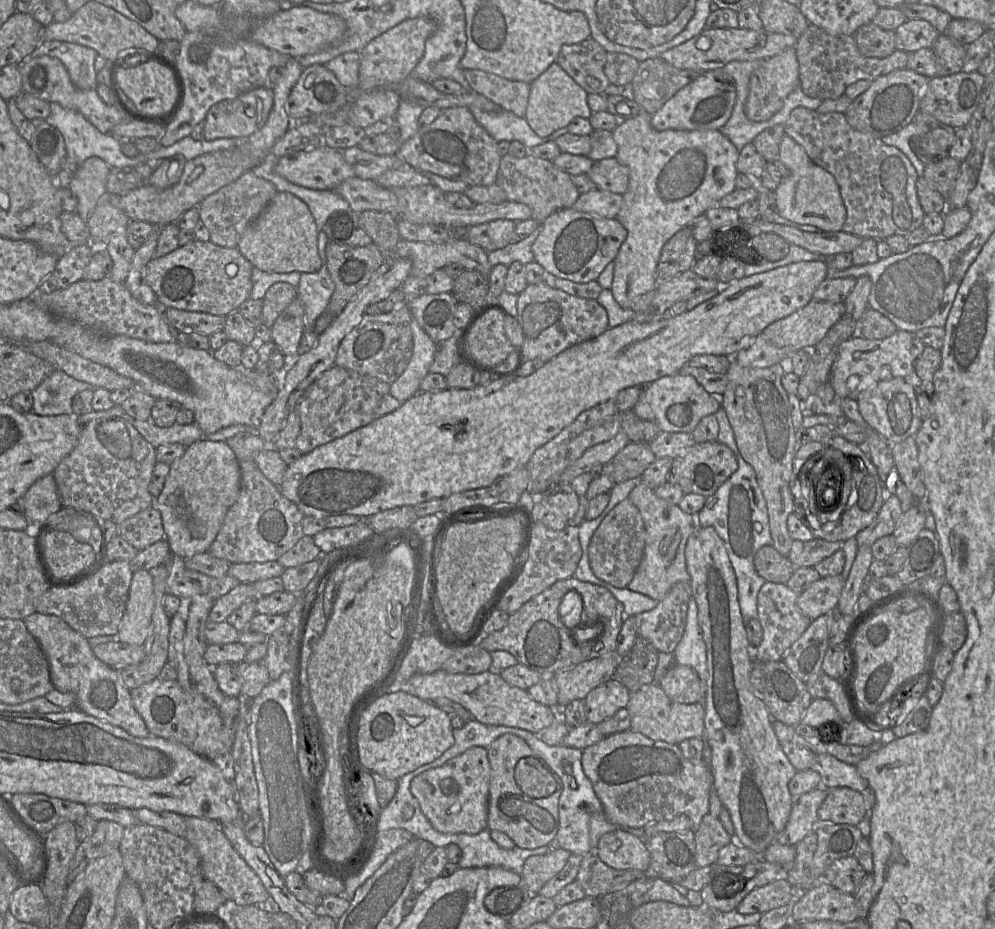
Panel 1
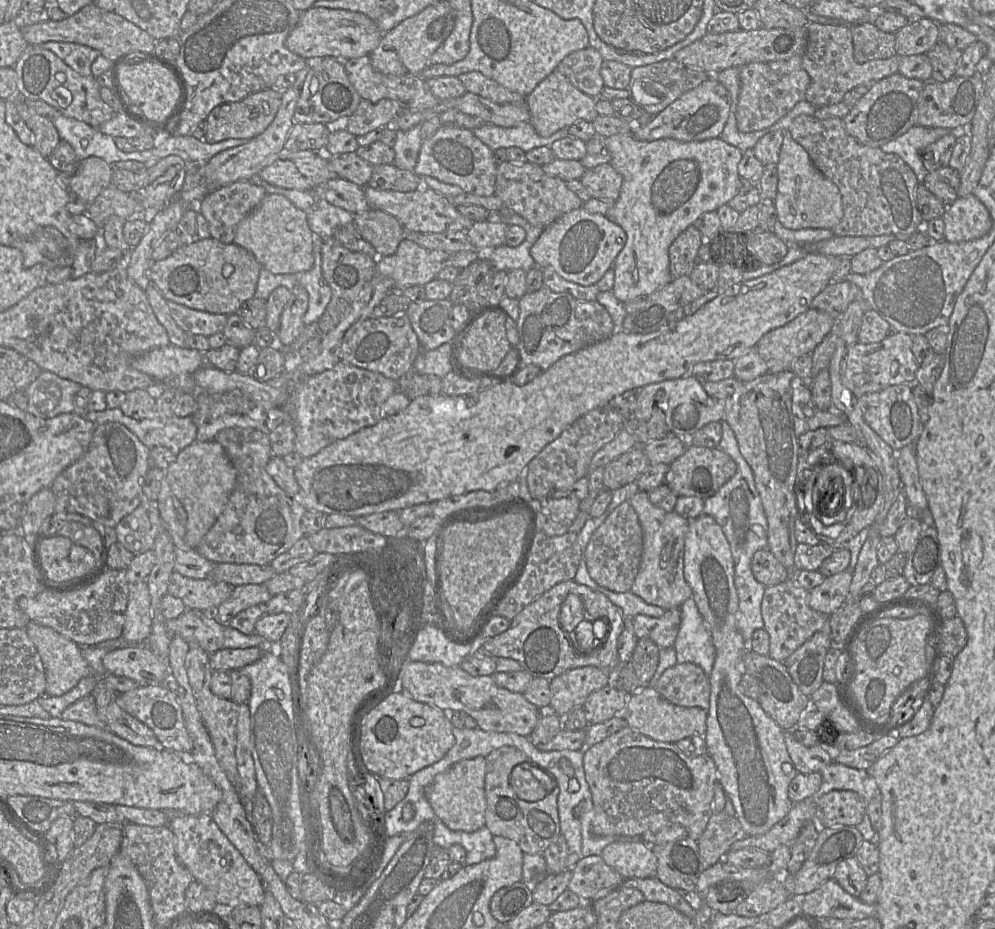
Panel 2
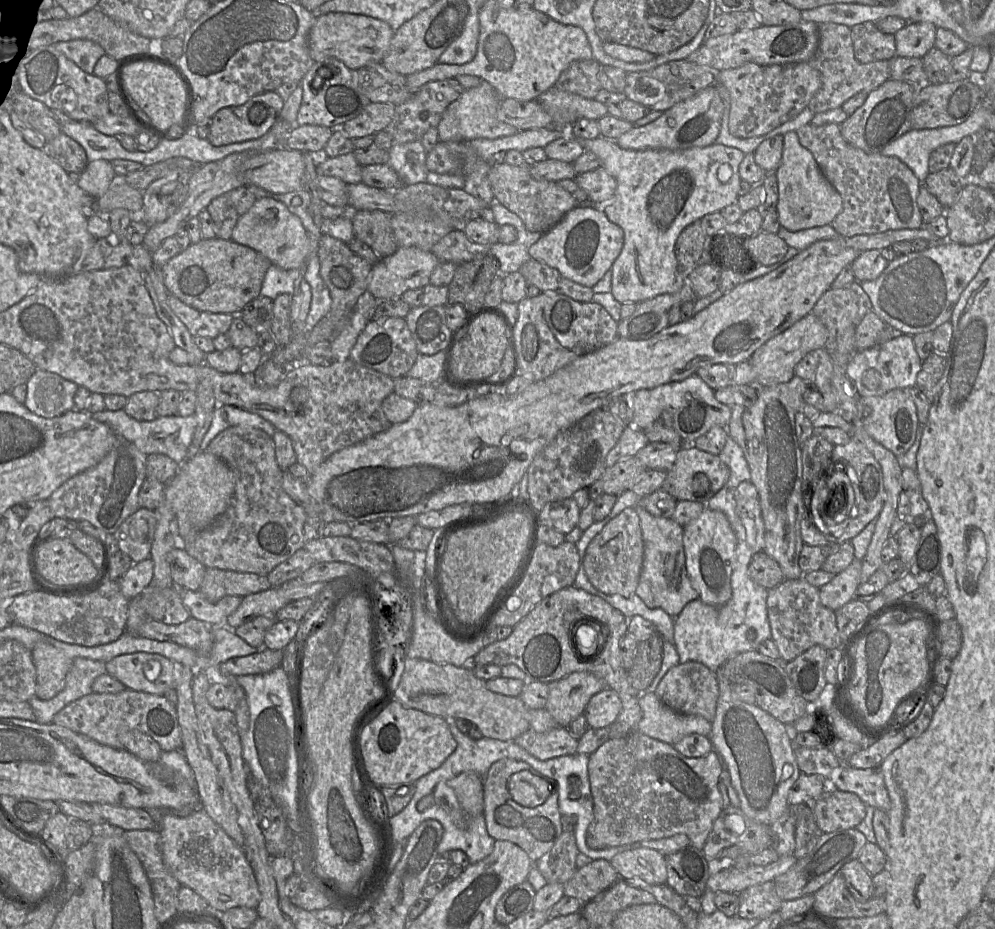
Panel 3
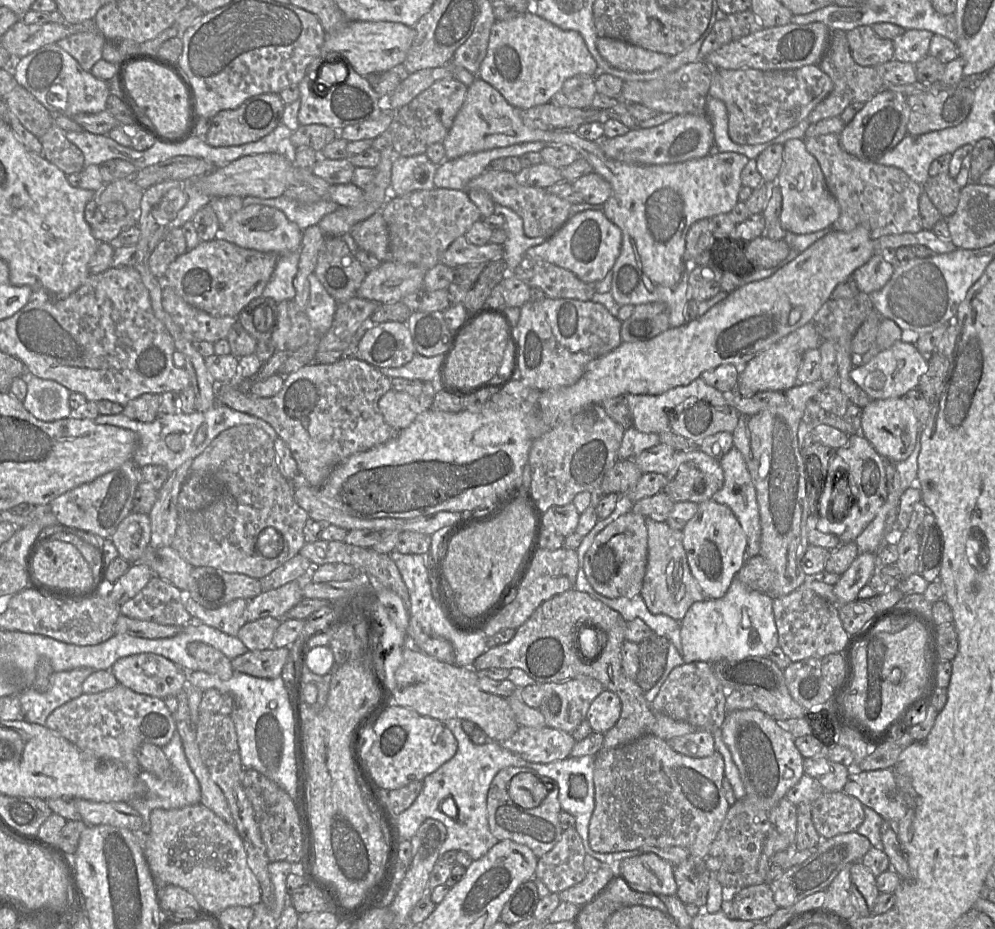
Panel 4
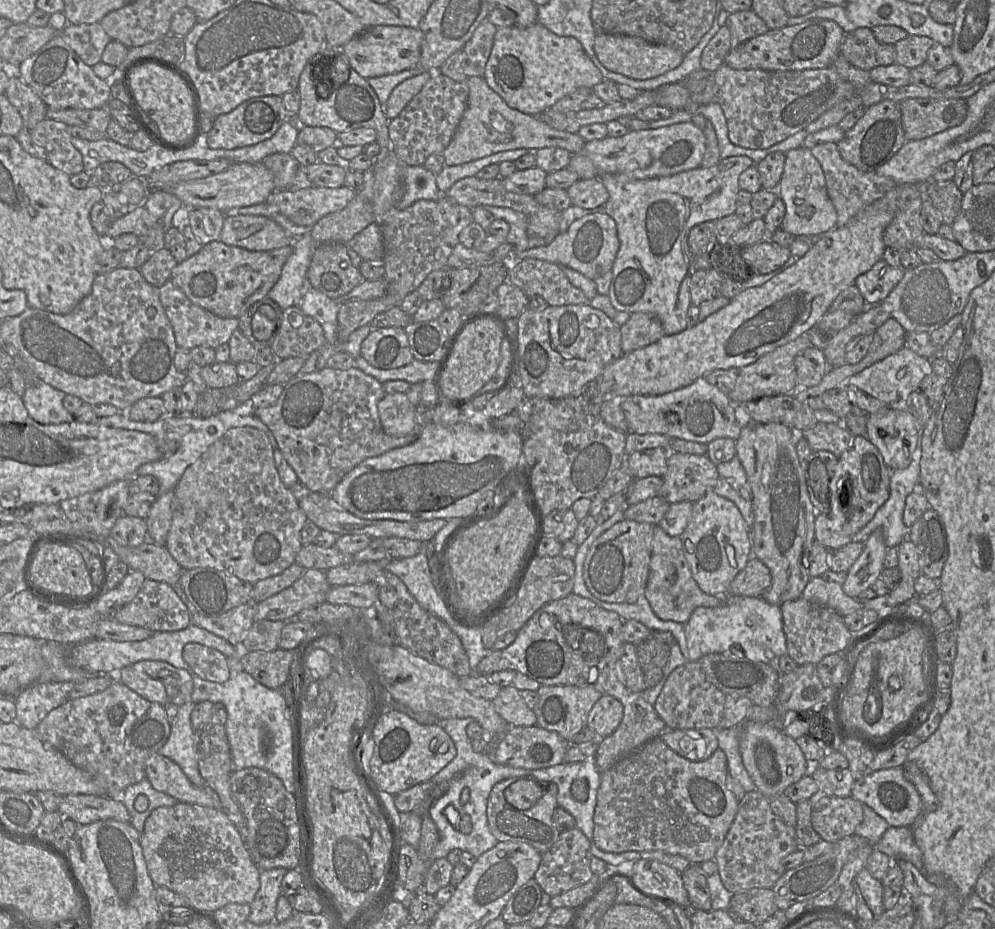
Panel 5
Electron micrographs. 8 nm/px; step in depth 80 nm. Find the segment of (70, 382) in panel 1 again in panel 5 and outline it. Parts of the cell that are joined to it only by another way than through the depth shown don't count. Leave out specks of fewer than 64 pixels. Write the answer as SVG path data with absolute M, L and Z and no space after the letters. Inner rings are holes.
M40 382L36 386L27 386L22 400L29 415L36 422L44 425L61 424L75 421L74 415L63 405L65 396L63 391Z

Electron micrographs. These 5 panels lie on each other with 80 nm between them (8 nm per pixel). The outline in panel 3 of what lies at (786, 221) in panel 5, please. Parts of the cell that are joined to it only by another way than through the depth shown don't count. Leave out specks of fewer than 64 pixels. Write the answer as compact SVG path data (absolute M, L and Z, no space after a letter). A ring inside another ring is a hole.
M794 131L784 134L782 159L775 174L778 183L776 210L779 223L789 231L800 231L831 224L842 211L841 195L825 178L812 153L800 144Z

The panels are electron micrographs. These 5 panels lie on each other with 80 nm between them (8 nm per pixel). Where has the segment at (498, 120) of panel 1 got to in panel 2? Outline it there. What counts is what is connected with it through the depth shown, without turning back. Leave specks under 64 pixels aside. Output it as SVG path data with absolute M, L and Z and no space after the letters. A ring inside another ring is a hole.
M529 122L509 128L484 123L481 127L474 129L473 133L492 151L498 148L518 147L528 152L541 146L550 147L554 141L569 136L568 130L563 128L549 137L542 137L537 134Z

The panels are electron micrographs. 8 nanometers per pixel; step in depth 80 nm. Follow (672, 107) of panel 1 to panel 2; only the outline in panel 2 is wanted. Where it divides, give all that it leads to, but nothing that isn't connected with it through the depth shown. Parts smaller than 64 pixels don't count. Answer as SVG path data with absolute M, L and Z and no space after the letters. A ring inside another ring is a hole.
M711 75L710 78L693 88L660 113L644 127L633 129L635 138L641 141L653 141L663 138L682 142L700 141L720 136L729 116L731 97L727 89Z

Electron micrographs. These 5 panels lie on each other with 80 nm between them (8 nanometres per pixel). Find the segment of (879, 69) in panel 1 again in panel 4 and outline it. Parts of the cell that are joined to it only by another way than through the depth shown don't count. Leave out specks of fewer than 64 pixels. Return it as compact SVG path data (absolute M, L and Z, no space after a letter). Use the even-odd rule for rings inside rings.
M833 30L830 33L827 48L818 64L833 83L831 92L807 116L809 124L819 120L840 116L843 110L855 102L868 102L875 94L883 89L884 81L879 76L876 67L857 64L850 52L846 32Z

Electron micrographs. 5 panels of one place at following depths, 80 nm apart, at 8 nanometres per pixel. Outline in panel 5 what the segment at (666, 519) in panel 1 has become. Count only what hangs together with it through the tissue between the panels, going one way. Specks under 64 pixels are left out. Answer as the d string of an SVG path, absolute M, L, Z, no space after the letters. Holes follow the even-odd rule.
M659 525L653 527L649 575L644 596L658 618L681 624L688 621L697 607L717 607L723 603L724 597L706 594L698 587L683 554L680 537L668 535Z

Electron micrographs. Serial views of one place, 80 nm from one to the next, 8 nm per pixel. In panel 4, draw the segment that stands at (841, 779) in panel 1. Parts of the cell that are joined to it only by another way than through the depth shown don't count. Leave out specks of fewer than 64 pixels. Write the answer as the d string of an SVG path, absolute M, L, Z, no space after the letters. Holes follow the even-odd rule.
M856 765L848 769L844 793L875 810L884 821L898 822L905 816L903 793L895 782L892 769L862 771Z

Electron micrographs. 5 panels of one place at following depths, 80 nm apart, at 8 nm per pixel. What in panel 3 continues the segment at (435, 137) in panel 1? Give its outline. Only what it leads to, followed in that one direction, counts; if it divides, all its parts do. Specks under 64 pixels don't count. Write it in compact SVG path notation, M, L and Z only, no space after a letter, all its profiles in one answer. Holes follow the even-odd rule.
M438 142L431 151L427 152L426 167L429 172L462 176L465 179L464 191L488 205L495 200L488 179L491 168L487 161L474 152L469 142Z

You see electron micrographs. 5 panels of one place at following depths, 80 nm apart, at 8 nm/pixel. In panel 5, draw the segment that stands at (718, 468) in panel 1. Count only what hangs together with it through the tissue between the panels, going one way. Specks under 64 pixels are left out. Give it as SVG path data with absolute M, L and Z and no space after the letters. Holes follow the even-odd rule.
M669 452L667 470L658 495L669 504L696 502L718 485L719 474L707 456Z

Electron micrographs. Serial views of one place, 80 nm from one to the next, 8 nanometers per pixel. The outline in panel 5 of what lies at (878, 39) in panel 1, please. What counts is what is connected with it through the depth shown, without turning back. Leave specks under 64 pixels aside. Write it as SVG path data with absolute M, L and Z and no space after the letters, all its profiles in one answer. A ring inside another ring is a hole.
M866 27L845 33L840 54L853 66L866 71L895 63L894 45L879 42Z

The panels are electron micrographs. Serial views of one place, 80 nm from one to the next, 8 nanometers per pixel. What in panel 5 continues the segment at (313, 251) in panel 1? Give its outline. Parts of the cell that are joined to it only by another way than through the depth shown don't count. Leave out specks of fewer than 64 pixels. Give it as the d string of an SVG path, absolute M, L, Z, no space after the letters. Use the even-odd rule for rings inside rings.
M226 214L219 240L248 251L271 251L292 245L294 239L267 217Z

